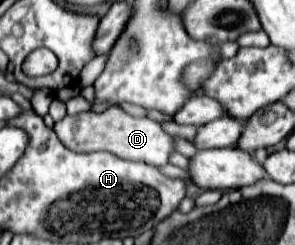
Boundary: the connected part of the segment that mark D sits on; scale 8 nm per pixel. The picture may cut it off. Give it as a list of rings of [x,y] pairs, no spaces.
[[[106,108],[104,112],[84,112],[76,116],[64,116],[60,122],[54,124],[54,132],[60,142],[74,150],[74,152],[96,152],[106,150],[118,158],[126,160],[140,160],[152,166],[168,164],[172,148],[172,136],[162,130],[162,126],[148,118],[134,118],[126,114],[122,108]]]

